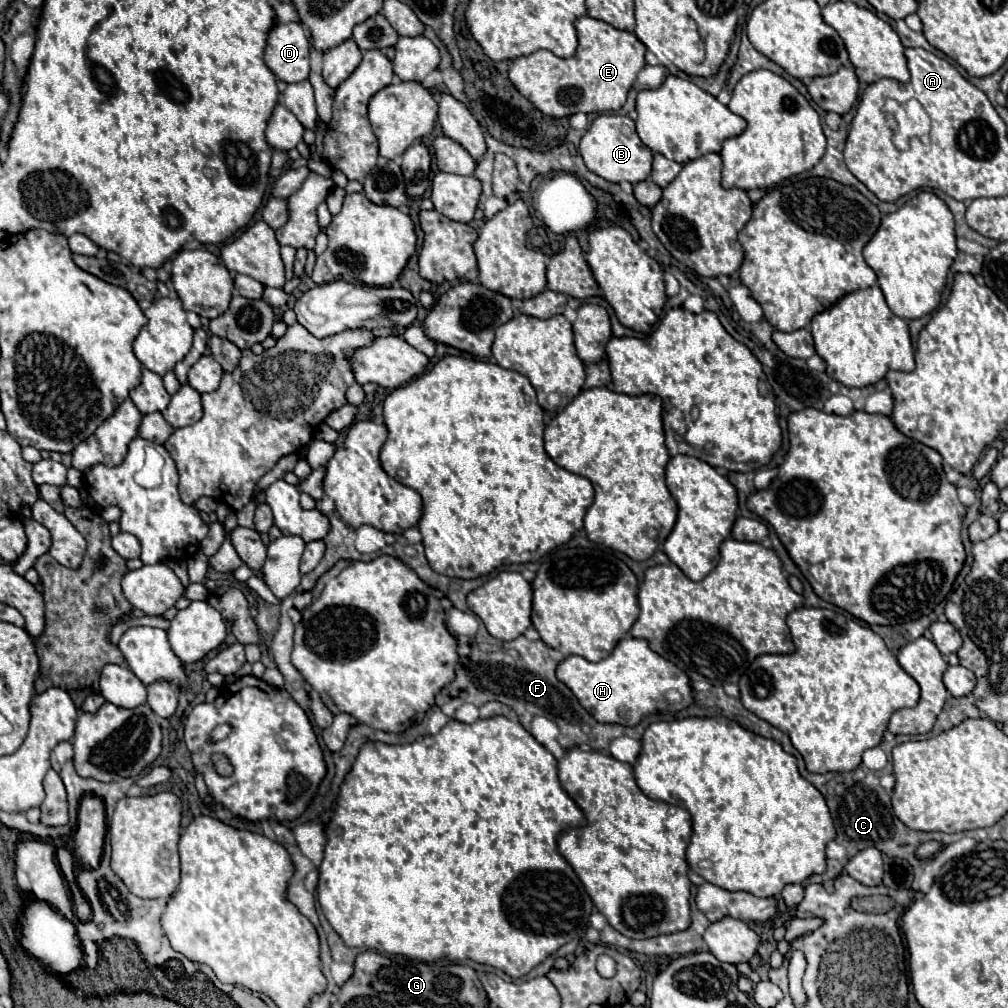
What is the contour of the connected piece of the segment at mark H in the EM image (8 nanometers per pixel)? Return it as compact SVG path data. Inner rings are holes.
M630 635L622 637L614 651L598 663L590 663L584 657L566 657L556 667L556 677L568 685L576 695L580 705L592 713L600 723L618 723L618 725L638 725L640 719L648 713L658 711L678 711L688 707L692 699L690 679L684 671L672 665L668 659L654 653L644 639L634 639ZM666 691L678 691L682 701L666 707Z

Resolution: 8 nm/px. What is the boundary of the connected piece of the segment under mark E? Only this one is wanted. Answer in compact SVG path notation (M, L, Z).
M588 15L578 17L574 27L578 33L576 55L562 59L550 51L534 51L516 57L508 69L510 81L530 103L534 103L534 107L550 117L568 117L580 111L618 111L626 103L626 93L634 85L638 71L646 65L646 47L634 33L614 29Z

